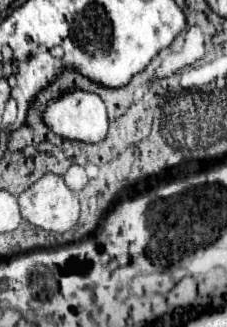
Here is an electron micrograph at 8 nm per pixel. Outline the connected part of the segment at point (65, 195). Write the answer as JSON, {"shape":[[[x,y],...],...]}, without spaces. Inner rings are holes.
{"shape":[[[71,165],[63,177],[55,173],[45,173],[37,183],[33,183],[29,189],[25,189],[19,195],[21,217],[45,231],[57,231],[57,233],[69,231],[79,219],[79,201],[75,193],[81,191],[87,185],[87,181],[89,181],[87,173],[81,165]]]}

